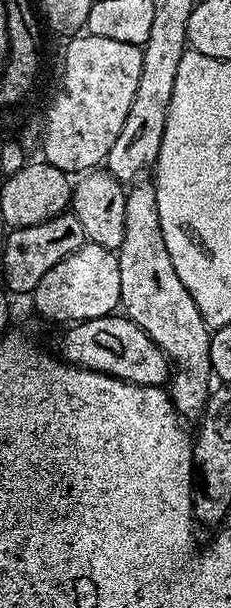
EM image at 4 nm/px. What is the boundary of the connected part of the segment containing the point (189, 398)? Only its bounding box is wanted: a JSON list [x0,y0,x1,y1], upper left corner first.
[118,182,214,421]

